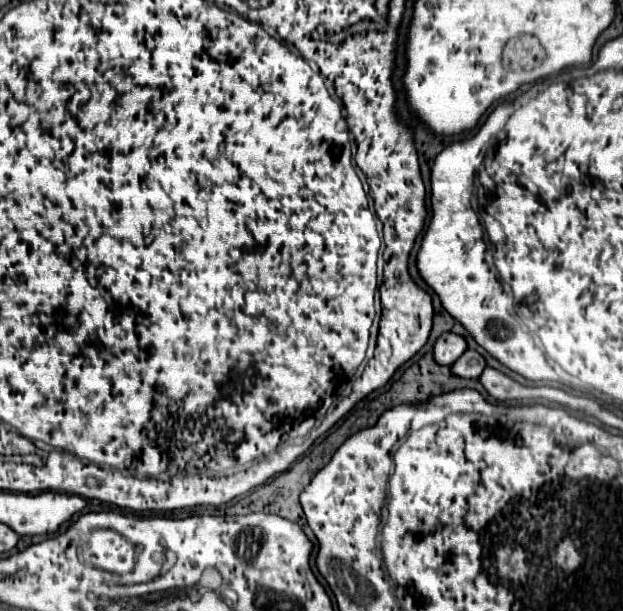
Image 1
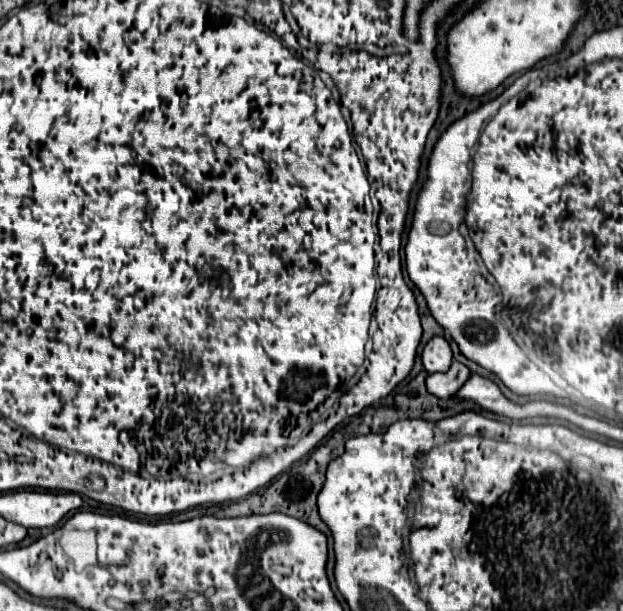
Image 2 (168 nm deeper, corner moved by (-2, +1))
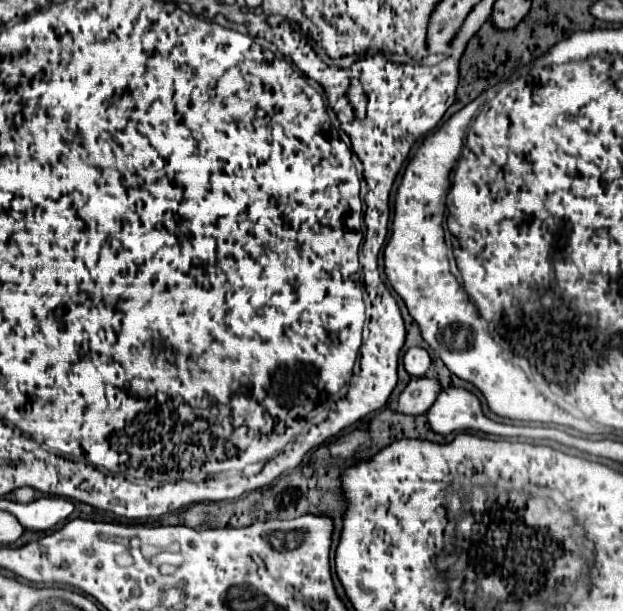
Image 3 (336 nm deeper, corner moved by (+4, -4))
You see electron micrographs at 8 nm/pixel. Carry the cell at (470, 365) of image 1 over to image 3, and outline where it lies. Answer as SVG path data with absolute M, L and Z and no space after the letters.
M422 377L422 379L412 379L406 389L400 393L398 397L398 405L396 405L396 413L404 413L404 415L422 415L426 413L426 409L434 403L434 399L438 397L436 393L440 393L438 389L438 381Z

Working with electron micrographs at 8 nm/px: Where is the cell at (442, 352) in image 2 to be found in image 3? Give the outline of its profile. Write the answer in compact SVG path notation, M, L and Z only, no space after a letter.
M420 347L408 349L408 351L404 353L402 361L404 361L404 369L406 369L412 377L422 377L422 375L430 369L430 365L432 365L426 349L420 349Z

